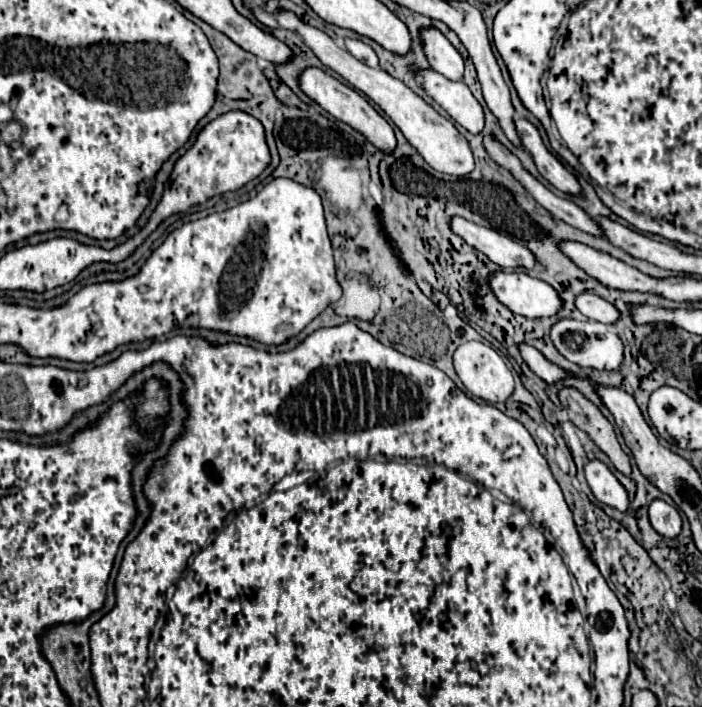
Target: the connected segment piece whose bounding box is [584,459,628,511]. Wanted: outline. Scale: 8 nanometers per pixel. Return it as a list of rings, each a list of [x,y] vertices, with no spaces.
[[[598,459],[588,461],[584,465],[584,475],[586,475],[586,481],[588,481],[594,497],[600,503],[610,505],[618,511],[626,511],[626,507],[628,507],[626,489],[620,485],[620,481],[602,461],[598,461]]]

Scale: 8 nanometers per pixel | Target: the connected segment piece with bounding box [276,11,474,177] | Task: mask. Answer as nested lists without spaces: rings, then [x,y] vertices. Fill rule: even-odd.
[[[280,11],[276,15],[276,19],[278,19],[280,27],[296,31],[304,39],[304,43],[316,53],[316,57],[326,67],[330,67],[332,71],[336,71],[338,75],[342,75],[358,91],[366,93],[394,121],[394,125],[404,133],[404,137],[408,139],[408,143],[424,157],[424,161],[432,169],[436,169],[440,173],[448,173],[448,175],[458,175],[458,177],[464,177],[464,175],[468,175],[468,173],[474,171],[474,157],[472,157],[470,145],[464,139],[464,135],[460,135],[460,131],[454,127],[452,121],[444,119],[438,111],[434,111],[410,87],[406,87],[402,81],[394,79],[392,75],[388,75],[382,69],[366,67],[364,63],[360,63],[358,59],[354,59],[340,43],[336,43],[332,37],[328,37],[324,31],[320,31],[316,27],[310,27],[310,25],[304,25],[294,13]]]

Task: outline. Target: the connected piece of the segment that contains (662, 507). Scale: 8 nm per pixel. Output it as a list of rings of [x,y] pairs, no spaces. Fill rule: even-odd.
[[[654,499],[650,503],[650,523],[662,537],[676,537],[680,533],[682,521],[676,507],[668,505],[662,499]]]

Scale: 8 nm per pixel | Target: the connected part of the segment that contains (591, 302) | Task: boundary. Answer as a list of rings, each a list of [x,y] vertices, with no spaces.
[[[592,293],[578,295],[576,297],[576,309],[580,309],[580,313],[586,315],[588,319],[594,319],[594,321],[600,321],[606,325],[610,325],[618,319],[618,311],[608,301],[604,301],[598,295],[592,295]]]

